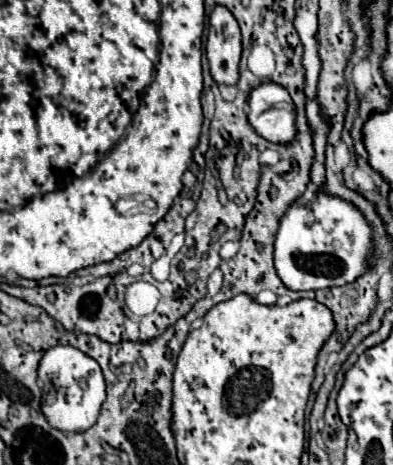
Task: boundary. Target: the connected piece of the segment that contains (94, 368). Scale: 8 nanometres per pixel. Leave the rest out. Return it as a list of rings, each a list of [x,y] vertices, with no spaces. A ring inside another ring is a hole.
[[[55,346],[45,352],[39,364],[39,378],[45,384],[43,414],[53,428],[65,432],[83,432],[91,428],[105,402],[105,380],[99,364],[73,346]]]

